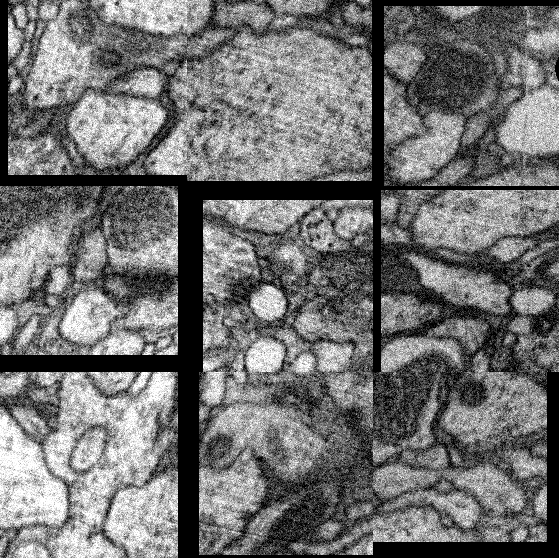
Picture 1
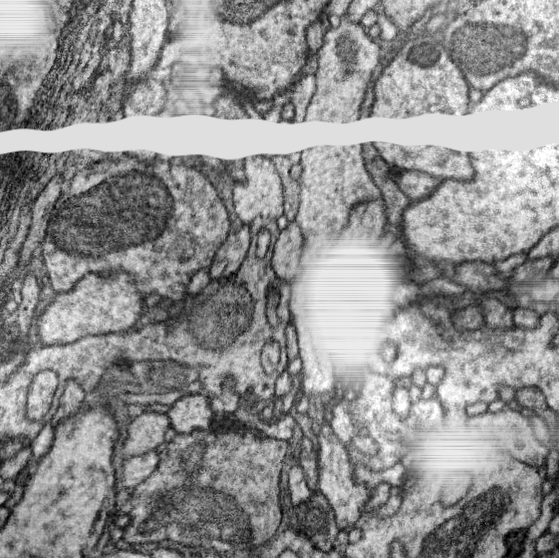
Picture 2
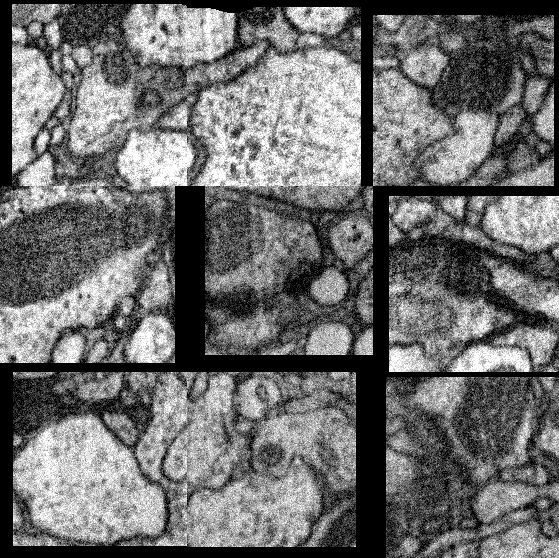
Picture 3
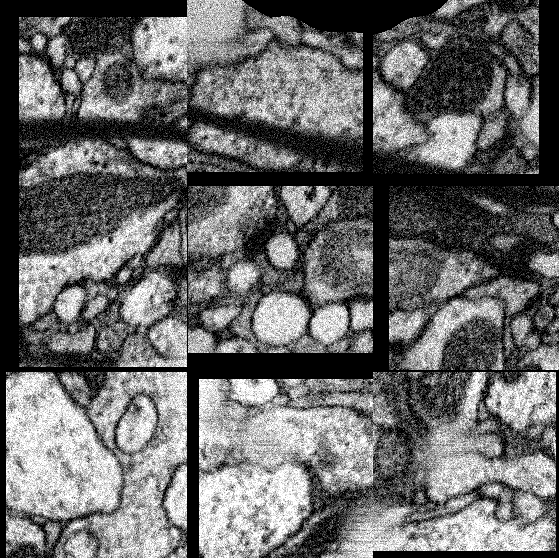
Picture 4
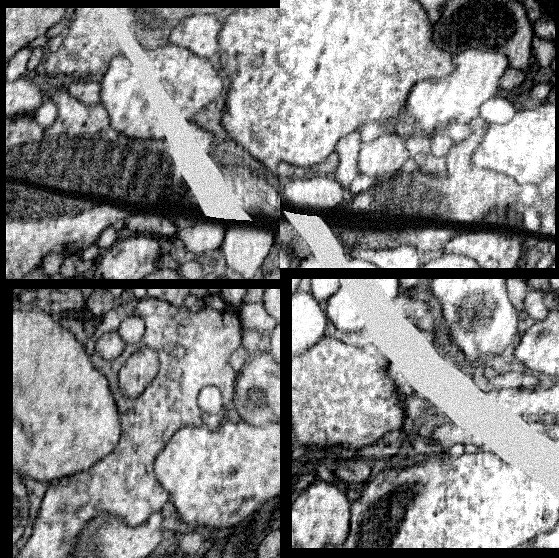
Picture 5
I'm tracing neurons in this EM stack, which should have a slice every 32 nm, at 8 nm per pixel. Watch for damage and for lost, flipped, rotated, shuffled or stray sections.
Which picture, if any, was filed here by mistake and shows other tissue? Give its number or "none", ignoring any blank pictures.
2

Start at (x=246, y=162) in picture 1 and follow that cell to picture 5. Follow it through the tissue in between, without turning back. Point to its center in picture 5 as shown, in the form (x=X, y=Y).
(x=300, y=63)

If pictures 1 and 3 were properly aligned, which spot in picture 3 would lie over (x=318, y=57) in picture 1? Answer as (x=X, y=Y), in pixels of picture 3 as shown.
(x=344, y=75)

